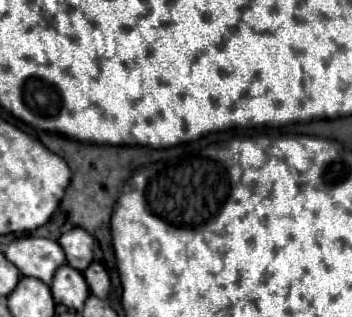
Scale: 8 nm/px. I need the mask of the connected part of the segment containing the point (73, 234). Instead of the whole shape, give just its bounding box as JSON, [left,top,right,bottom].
[59,229,93,271]

